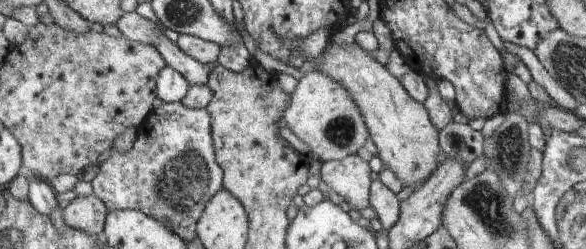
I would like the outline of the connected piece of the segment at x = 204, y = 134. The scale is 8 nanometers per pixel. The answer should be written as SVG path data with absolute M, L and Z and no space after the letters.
M181 102L163 103L143 124L130 150L120 151L117 146L115 150L111 150L111 156L100 165L99 174L91 182L93 195L101 199L111 212L139 210L155 218L163 226L168 227L171 223L193 229L201 220L211 198L224 189L223 170L216 160L210 112L206 108L185 107Z

